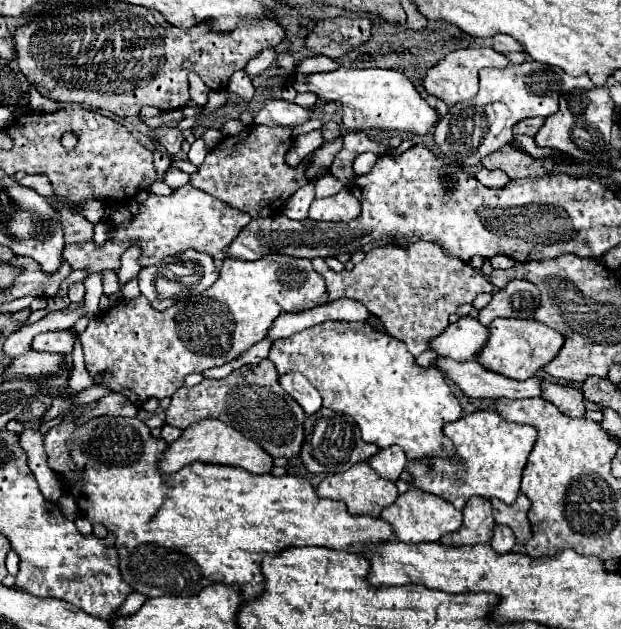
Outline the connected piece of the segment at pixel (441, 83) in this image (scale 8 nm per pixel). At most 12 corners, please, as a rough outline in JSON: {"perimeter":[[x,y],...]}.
{"perimeter":[[494,48],[446,54],[422,78],[448,106],[470,100],[480,68],[506,68]]}

